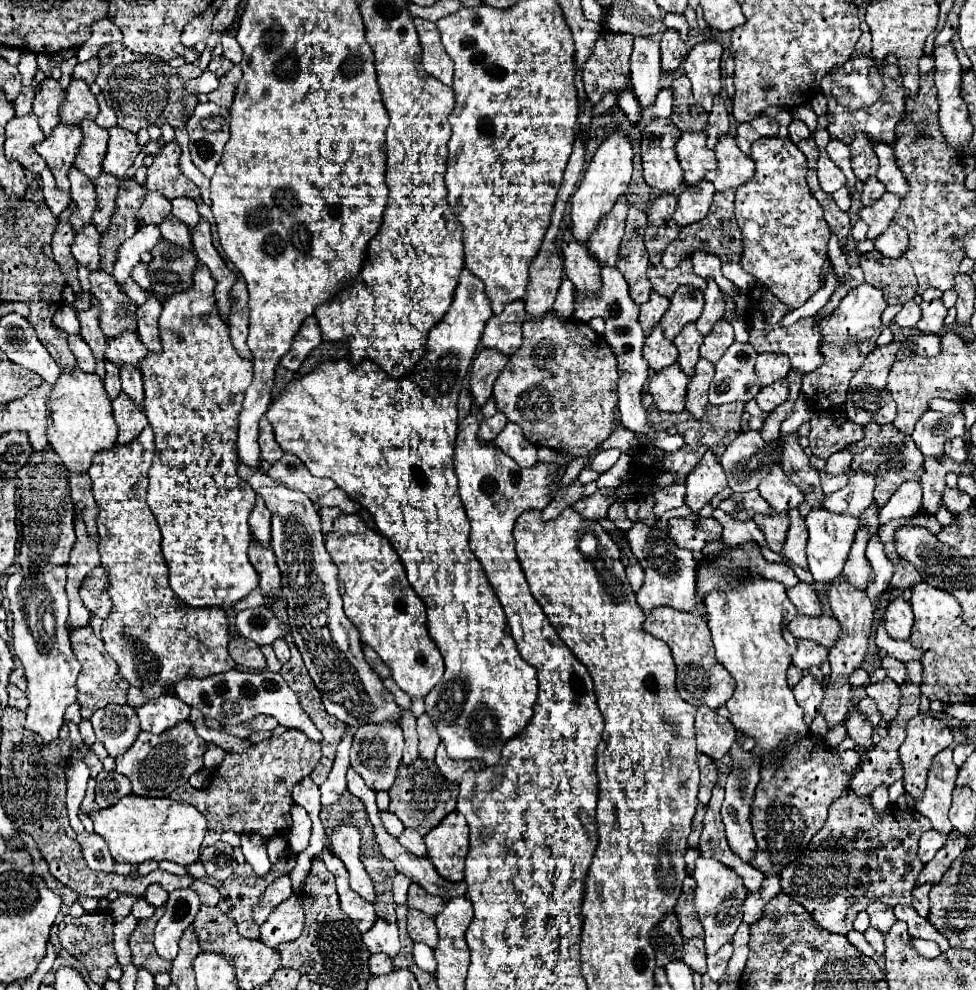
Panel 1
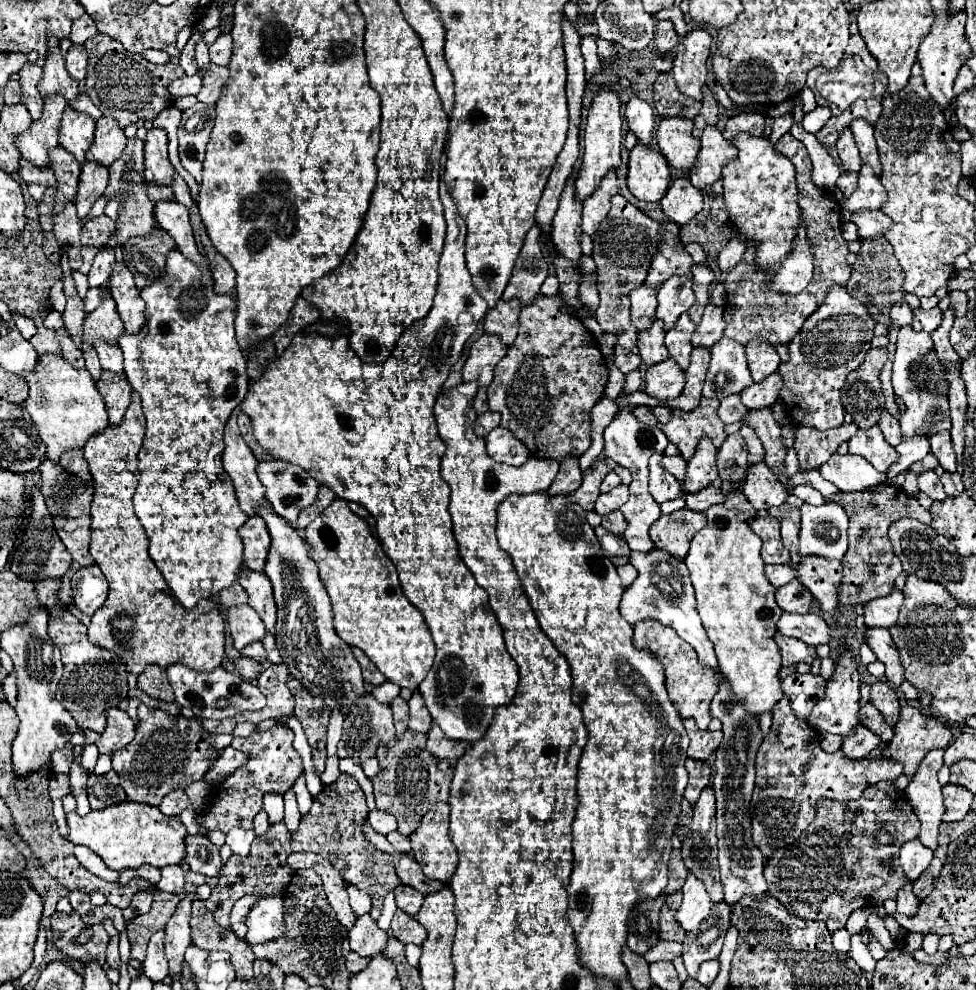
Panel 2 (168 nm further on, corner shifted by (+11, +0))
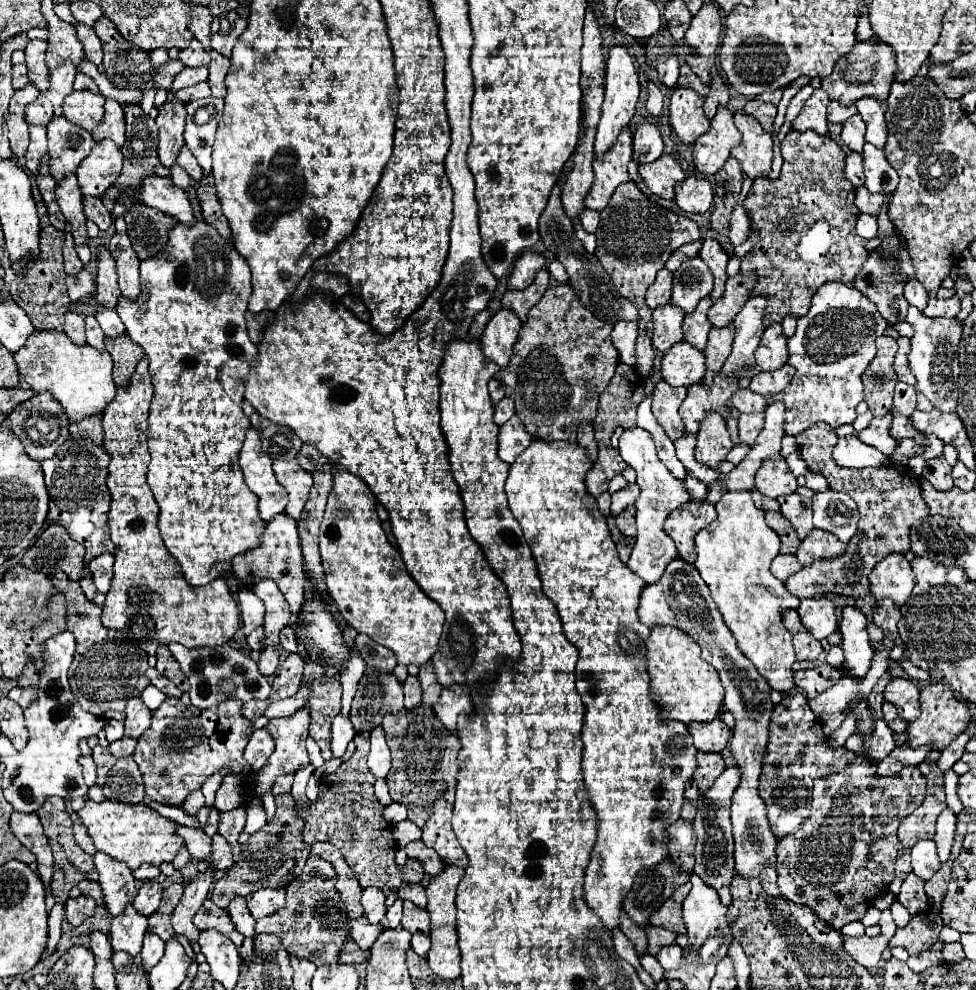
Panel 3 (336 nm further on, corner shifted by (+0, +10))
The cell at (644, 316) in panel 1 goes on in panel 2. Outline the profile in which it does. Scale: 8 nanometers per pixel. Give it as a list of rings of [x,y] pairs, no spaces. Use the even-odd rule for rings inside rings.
[[[636,287],[632,293],[630,293],[630,301],[632,301],[632,307],[630,307],[630,319],[632,319],[632,325],[642,331],[642,329],[648,329],[652,323],[654,323],[654,313],[656,313],[656,305],[658,305],[658,299],[656,299],[656,289],[652,287]]]

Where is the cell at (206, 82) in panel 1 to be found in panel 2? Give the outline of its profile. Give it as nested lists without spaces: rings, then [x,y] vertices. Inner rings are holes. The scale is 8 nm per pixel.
[[[184,75],[176,81],[172,81],[168,85],[168,91],[176,99],[176,97],[182,97],[182,95],[198,95],[200,87],[202,87],[202,77],[200,75],[192,75],[192,77]]]

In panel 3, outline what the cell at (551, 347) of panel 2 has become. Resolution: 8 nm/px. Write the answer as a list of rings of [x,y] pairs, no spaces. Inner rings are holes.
[[[555,285],[531,307],[507,369],[497,373],[507,395],[515,401],[517,417],[535,439],[577,441],[581,421],[593,421],[599,395],[607,389],[619,353],[611,343],[611,323],[597,319],[575,297],[571,285]]]

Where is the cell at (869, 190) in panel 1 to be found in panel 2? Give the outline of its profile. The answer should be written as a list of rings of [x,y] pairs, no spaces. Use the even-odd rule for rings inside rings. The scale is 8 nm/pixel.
[[[842,173],[836,187],[844,197],[850,197],[856,191],[856,173]]]

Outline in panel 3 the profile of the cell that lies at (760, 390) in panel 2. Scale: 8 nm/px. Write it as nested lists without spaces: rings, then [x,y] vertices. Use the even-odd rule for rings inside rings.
[[[783,365],[781,369],[769,371],[769,373],[761,371],[761,373],[757,373],[751,379],[749,389],[755,391],[755,393],[759,393],[759,395],[763,395],[763,397],[767,397],[767,395],[783,391],[789,385],[789,381],[791,381],[793,375],[795,375],[795,369],[791,365]]]

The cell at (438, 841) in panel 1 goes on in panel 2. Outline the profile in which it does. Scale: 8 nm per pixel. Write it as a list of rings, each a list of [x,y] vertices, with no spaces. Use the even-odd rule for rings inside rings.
[[[436,803],[410,835],[414,859],[422,865],[424,875],[448,883],[458,865],[458,851],[450,839],[450,807]]]

